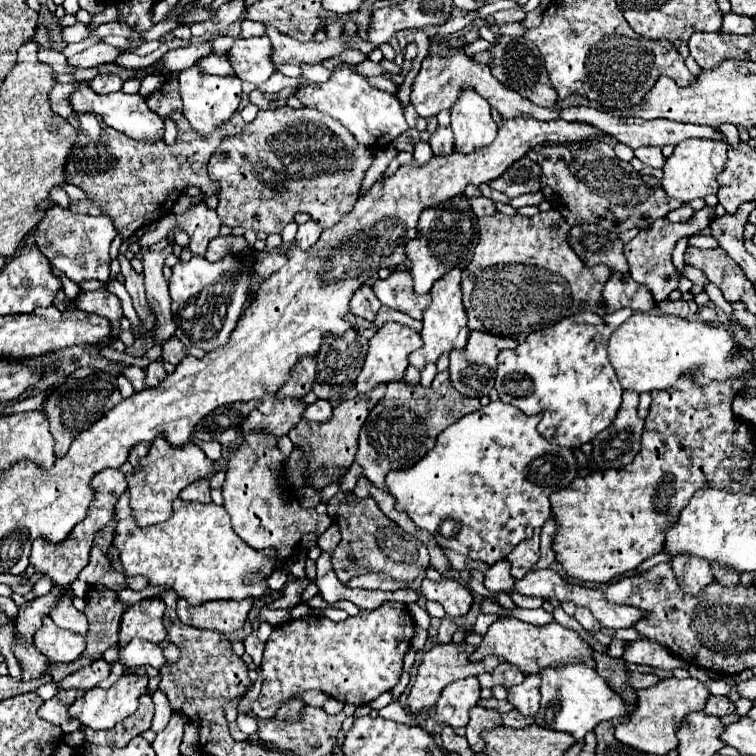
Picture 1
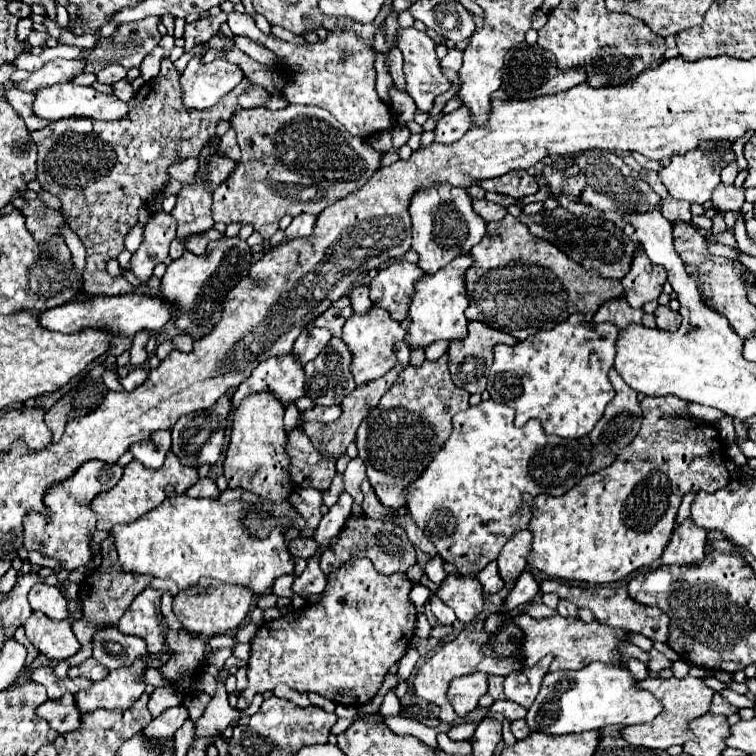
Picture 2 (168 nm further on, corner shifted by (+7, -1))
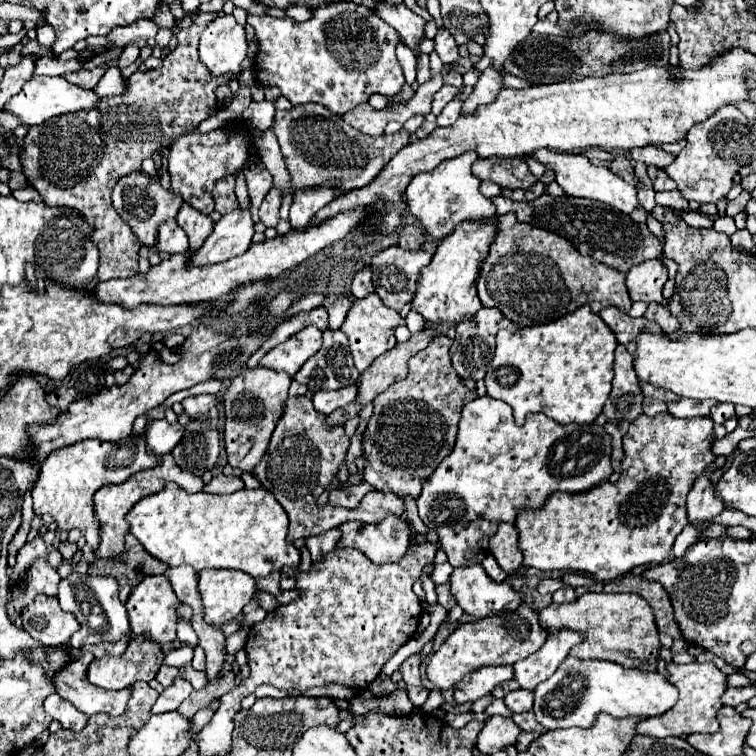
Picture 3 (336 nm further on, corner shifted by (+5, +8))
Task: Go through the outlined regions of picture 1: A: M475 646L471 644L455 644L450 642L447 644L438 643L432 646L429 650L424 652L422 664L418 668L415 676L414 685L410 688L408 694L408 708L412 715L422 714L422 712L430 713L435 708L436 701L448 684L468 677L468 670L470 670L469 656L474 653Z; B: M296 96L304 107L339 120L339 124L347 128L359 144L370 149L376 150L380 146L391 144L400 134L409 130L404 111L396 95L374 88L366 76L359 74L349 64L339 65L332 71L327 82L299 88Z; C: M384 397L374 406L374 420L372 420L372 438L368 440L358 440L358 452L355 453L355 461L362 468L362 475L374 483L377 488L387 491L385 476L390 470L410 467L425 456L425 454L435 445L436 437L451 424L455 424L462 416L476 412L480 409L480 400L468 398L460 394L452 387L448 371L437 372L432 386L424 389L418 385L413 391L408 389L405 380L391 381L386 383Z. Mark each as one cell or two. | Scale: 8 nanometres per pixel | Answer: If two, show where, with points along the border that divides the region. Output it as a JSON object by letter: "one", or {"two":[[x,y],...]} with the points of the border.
{"A":"one","B":"one","C":"one"}

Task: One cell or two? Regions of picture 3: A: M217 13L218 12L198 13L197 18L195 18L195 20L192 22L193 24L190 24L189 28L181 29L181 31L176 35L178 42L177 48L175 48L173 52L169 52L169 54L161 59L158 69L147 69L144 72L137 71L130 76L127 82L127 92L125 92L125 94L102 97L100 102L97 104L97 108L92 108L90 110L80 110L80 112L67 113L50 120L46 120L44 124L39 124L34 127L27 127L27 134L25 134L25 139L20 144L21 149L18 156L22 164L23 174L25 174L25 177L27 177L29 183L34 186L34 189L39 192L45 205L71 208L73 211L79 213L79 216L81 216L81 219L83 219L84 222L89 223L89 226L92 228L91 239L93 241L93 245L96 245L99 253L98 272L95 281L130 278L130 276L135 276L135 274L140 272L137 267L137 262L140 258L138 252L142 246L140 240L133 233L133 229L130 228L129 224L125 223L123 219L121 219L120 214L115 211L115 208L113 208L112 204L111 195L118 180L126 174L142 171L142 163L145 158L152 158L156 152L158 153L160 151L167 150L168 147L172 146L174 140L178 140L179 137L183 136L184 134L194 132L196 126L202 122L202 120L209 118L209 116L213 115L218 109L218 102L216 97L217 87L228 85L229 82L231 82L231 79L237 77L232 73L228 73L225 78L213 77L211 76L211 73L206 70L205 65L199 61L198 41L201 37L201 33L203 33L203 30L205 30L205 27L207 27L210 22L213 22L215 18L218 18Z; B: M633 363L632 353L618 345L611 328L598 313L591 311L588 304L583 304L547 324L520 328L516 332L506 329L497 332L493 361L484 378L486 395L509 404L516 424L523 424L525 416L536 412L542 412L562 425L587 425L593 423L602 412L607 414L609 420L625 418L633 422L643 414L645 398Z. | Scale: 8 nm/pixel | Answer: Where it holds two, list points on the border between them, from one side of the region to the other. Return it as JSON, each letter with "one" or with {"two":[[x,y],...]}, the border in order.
{"A":"one","B":{"two":[[618,345],[613,350],[613,376],[610,392],[603,404],[604,411]]}}

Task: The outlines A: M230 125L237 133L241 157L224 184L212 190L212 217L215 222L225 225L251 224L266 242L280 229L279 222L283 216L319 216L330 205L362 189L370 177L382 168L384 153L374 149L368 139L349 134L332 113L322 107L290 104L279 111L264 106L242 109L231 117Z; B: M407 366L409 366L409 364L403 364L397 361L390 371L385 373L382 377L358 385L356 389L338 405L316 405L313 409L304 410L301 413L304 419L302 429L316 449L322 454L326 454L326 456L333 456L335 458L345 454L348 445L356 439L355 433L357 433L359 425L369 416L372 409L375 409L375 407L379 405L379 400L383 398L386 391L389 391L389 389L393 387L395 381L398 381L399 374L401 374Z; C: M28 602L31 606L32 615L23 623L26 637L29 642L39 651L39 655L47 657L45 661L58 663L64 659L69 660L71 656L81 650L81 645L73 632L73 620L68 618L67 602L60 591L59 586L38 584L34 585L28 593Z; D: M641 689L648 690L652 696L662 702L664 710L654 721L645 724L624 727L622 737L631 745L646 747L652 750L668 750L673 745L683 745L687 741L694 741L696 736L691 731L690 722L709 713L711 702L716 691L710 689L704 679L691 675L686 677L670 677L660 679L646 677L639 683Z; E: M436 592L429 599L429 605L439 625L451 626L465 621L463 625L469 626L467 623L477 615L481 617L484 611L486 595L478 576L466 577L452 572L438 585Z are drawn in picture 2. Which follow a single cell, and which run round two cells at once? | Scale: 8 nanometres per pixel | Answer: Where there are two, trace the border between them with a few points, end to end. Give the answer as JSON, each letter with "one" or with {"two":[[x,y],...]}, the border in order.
{"A":"one","B":{"two":[[340,403],[341,411],[335,420],[331,422],[304,422]]},"C":{"two":[[32,610],[38,609],[54,620],[67,618]]},"D":"one","E":{"two":[[436,596],[453,611],[457,622]]}}

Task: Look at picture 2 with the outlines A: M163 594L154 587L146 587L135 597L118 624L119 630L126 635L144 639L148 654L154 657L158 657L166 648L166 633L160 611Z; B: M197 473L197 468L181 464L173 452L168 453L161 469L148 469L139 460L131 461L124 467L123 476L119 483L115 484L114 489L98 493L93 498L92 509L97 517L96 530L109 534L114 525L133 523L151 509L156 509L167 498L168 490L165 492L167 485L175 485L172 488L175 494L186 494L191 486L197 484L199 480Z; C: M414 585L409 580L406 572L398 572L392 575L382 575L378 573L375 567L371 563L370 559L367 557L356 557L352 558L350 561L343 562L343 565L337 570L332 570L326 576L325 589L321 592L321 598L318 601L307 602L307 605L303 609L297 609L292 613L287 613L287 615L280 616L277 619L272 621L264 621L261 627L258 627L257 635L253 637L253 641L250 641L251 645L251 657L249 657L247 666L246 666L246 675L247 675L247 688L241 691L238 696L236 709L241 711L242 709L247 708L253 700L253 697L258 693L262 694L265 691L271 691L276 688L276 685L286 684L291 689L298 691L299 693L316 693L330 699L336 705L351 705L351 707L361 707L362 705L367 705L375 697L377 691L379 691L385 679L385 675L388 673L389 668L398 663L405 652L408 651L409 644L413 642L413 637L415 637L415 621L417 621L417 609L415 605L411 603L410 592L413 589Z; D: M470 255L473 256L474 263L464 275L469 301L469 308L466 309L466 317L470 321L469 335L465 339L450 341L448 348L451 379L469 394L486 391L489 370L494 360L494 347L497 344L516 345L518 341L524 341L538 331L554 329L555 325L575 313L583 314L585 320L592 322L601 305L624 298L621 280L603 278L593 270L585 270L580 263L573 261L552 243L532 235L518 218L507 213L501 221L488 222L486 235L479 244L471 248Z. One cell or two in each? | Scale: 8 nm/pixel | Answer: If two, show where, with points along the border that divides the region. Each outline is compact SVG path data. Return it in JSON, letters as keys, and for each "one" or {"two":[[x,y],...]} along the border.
{"A":"one","B":"one","C":"one","D":{"two":[[470,321],[481,320],[494,328],[507,332],[518,340]]}}

